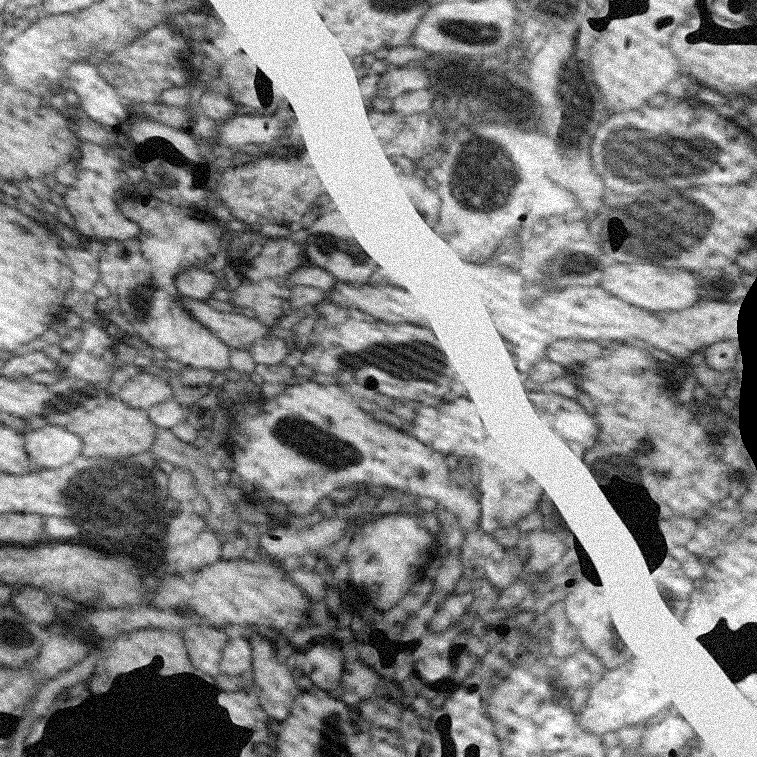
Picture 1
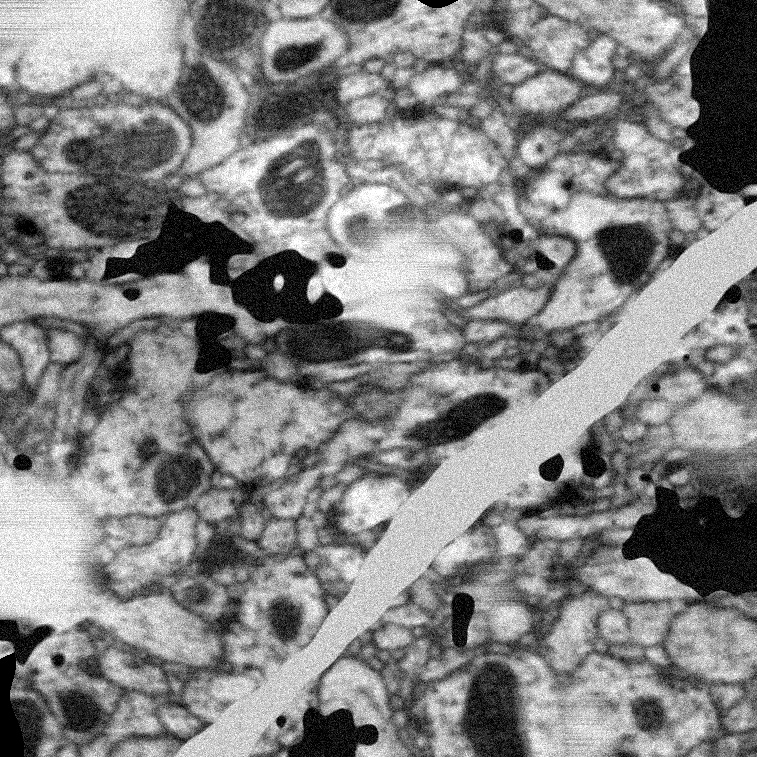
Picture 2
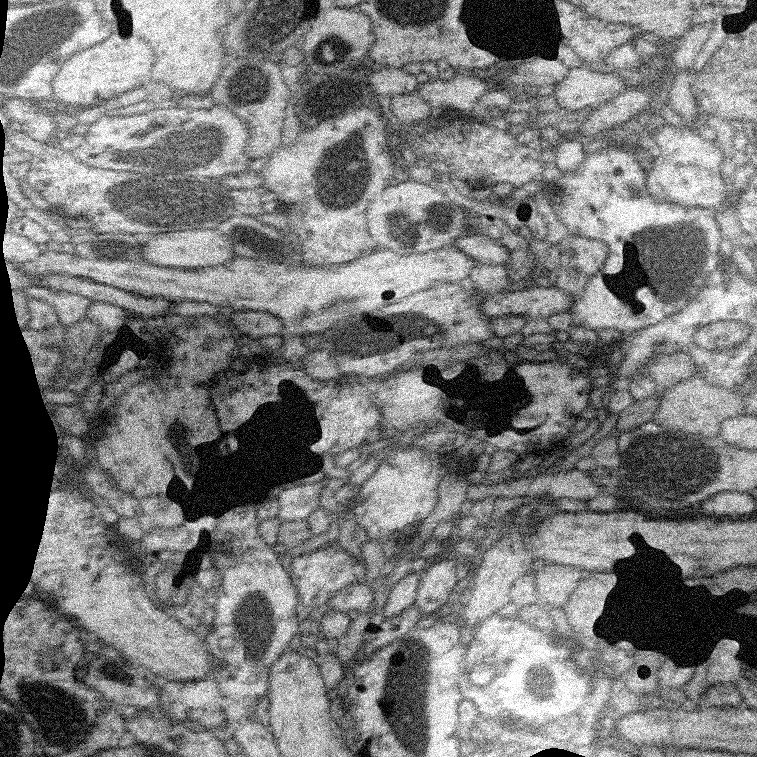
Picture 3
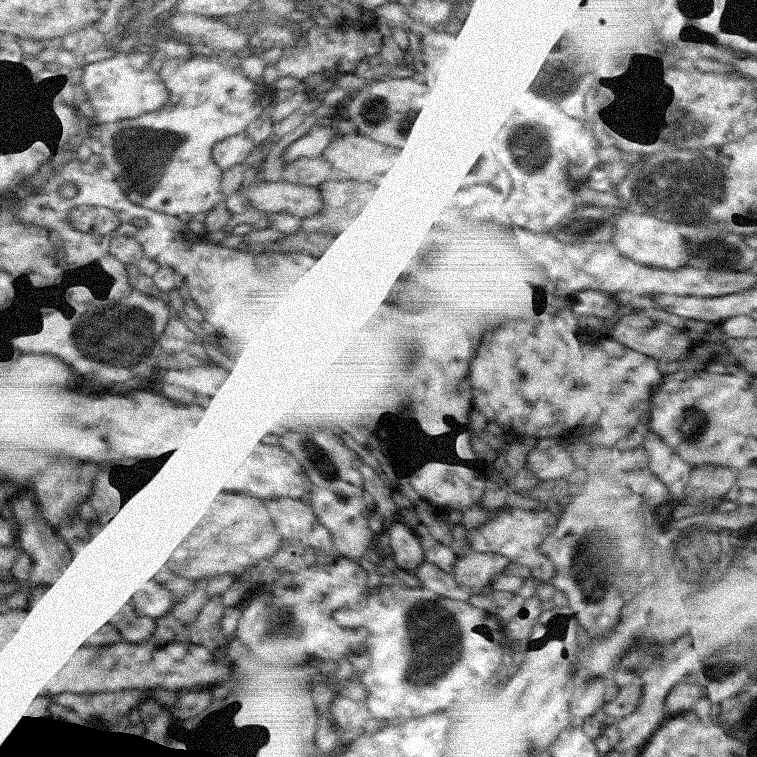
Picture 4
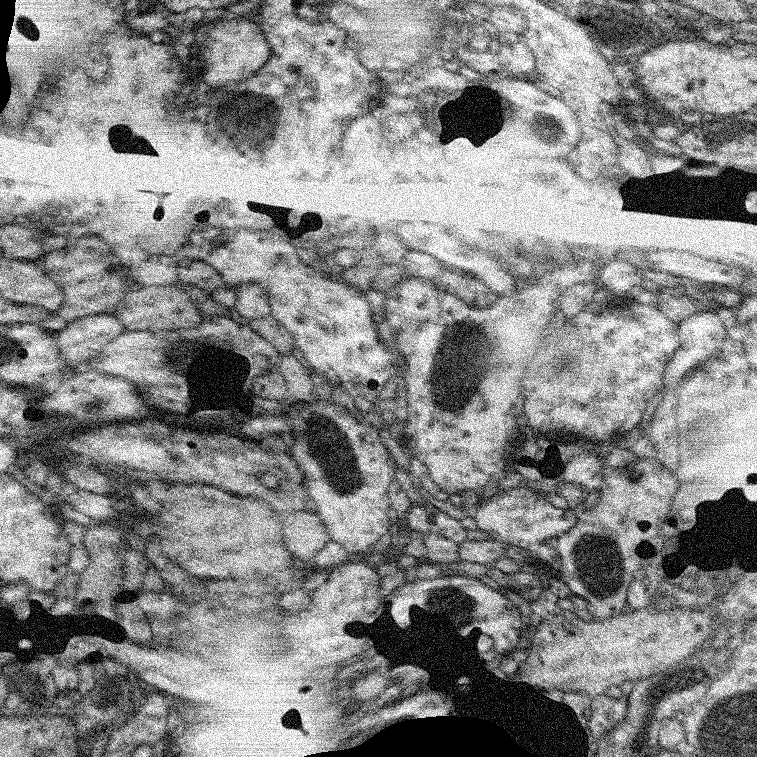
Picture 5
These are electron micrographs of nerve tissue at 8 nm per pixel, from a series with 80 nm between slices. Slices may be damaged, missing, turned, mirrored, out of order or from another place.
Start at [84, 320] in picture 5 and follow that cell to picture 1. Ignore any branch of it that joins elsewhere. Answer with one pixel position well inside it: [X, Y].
[50, 446]

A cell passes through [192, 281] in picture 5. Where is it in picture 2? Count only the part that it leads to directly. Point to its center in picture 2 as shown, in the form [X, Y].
[681, 388]

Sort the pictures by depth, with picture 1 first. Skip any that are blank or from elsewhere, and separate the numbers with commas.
1, 2, 3, 4, 5

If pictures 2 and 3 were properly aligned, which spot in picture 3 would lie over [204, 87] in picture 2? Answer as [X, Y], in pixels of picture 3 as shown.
[250, 82]

